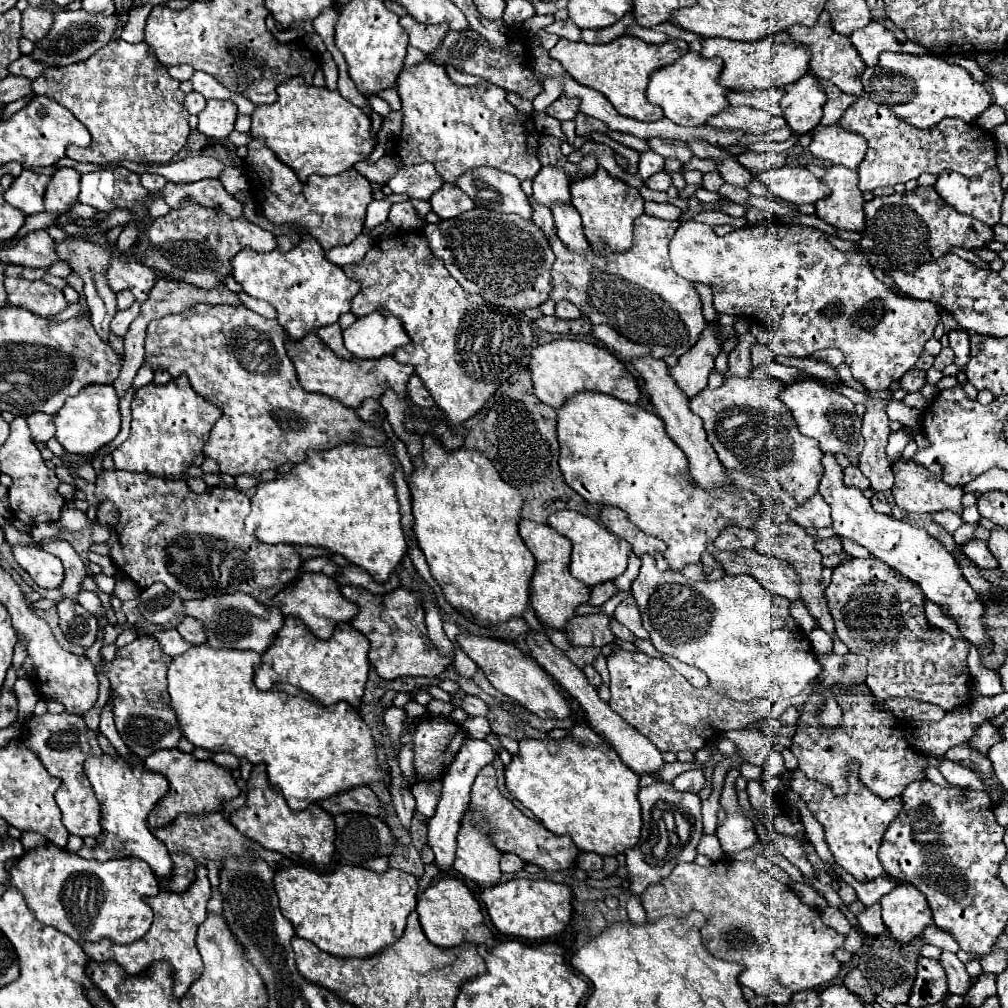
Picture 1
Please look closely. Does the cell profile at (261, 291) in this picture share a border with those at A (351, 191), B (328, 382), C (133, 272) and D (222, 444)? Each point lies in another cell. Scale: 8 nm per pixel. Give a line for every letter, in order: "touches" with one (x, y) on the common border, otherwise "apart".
A: touches (291, 248)
B: touches (301, 338)
C: apart
D: touches (281, 326)

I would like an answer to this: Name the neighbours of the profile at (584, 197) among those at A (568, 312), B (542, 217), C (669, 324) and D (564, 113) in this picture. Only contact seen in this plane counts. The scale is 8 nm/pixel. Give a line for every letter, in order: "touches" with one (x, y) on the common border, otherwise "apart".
A: apart
B: apart
C: touches (620, 252)
D: apart

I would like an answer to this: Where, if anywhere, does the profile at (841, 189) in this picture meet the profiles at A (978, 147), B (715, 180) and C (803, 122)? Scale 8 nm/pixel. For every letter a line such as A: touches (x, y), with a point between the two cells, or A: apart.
A: touches (857, 183)
B: apart
C: apart

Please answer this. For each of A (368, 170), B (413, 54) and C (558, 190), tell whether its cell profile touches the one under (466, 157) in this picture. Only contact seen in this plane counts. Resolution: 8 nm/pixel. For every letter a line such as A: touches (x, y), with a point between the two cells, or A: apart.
A: touches (398, 158)
B: touches (414, 66)
C: touches (536, 173)

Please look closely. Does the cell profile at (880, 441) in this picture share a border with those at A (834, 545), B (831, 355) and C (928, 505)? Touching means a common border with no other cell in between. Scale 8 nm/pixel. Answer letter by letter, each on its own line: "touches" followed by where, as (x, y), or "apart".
A: apart
B: touches (834, 348)
C: touches (893, 478)

